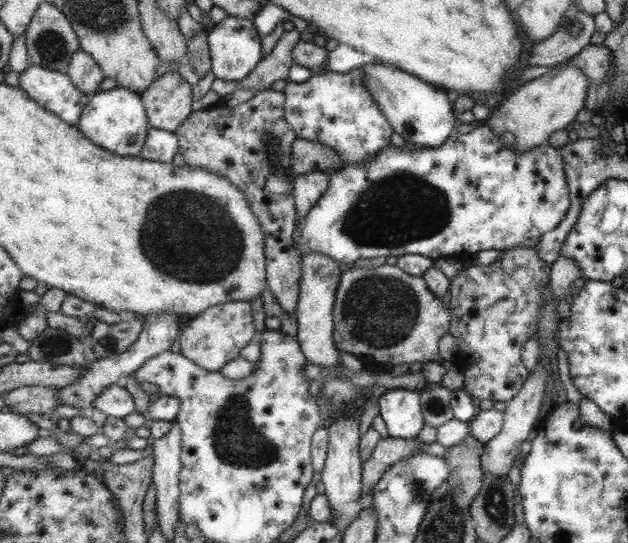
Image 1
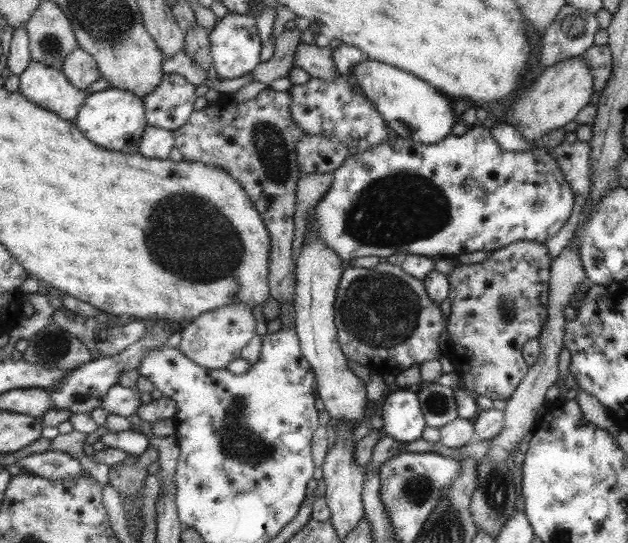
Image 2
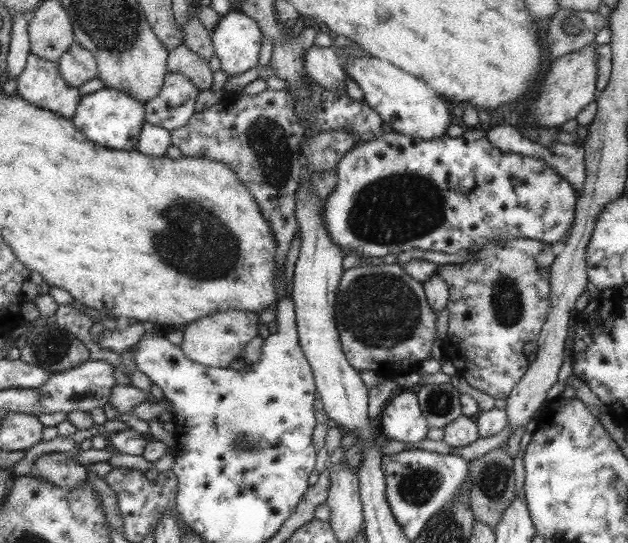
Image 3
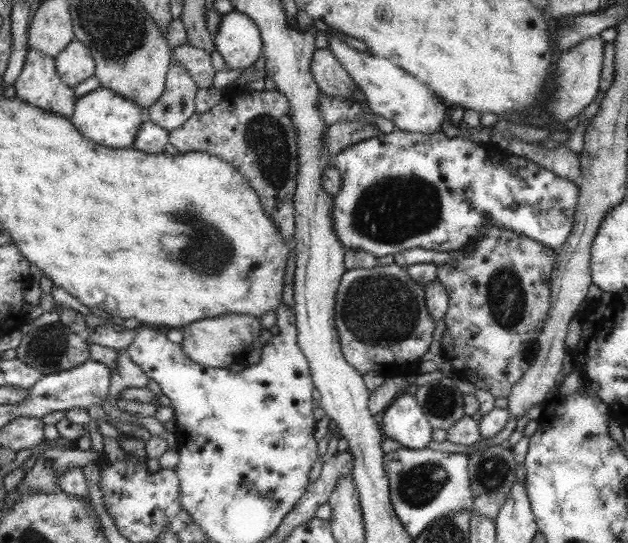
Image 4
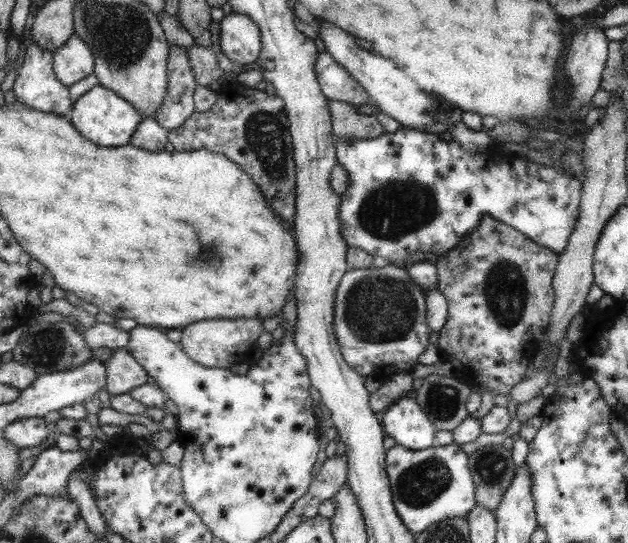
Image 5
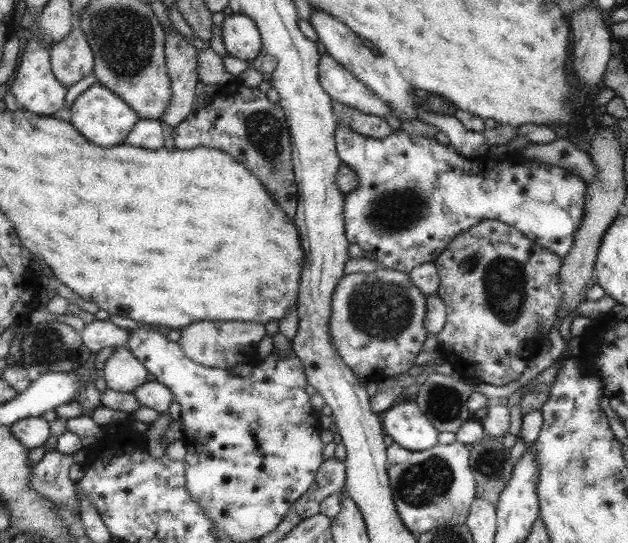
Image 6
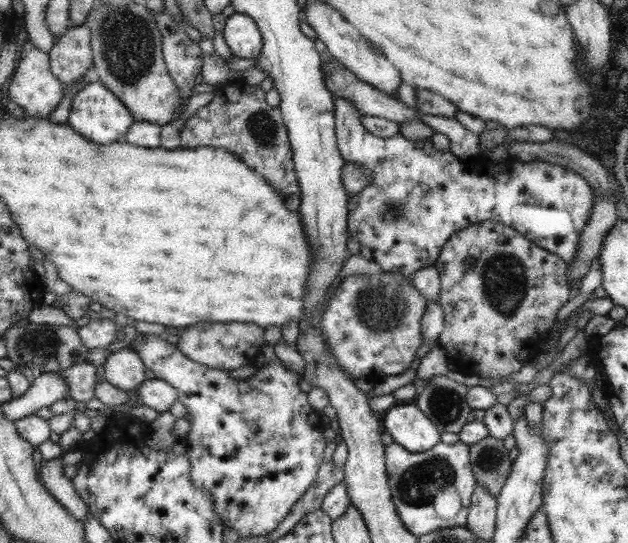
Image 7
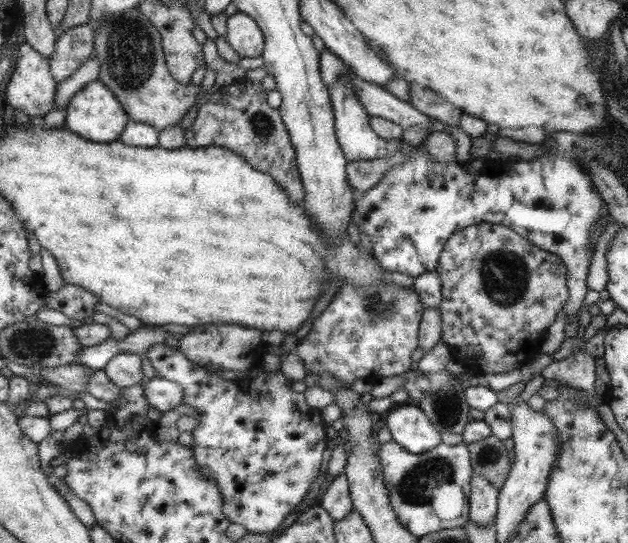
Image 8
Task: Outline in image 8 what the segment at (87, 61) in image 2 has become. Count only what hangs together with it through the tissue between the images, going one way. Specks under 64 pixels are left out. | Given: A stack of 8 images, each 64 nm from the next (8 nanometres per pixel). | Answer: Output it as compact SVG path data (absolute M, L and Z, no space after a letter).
M85 24L67 29L58 38L57 53L50 62L55 80L61 82L71 78L79 70L79 66L83 66L91 58L94 36L93 29Z

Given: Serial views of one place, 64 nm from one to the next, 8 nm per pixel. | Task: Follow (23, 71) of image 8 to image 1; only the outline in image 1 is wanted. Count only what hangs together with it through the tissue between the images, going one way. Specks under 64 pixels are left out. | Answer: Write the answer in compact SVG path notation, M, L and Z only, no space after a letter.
M32 64L20 74L19 86L59 119L74 125L89 96L81 92L66 73Z

